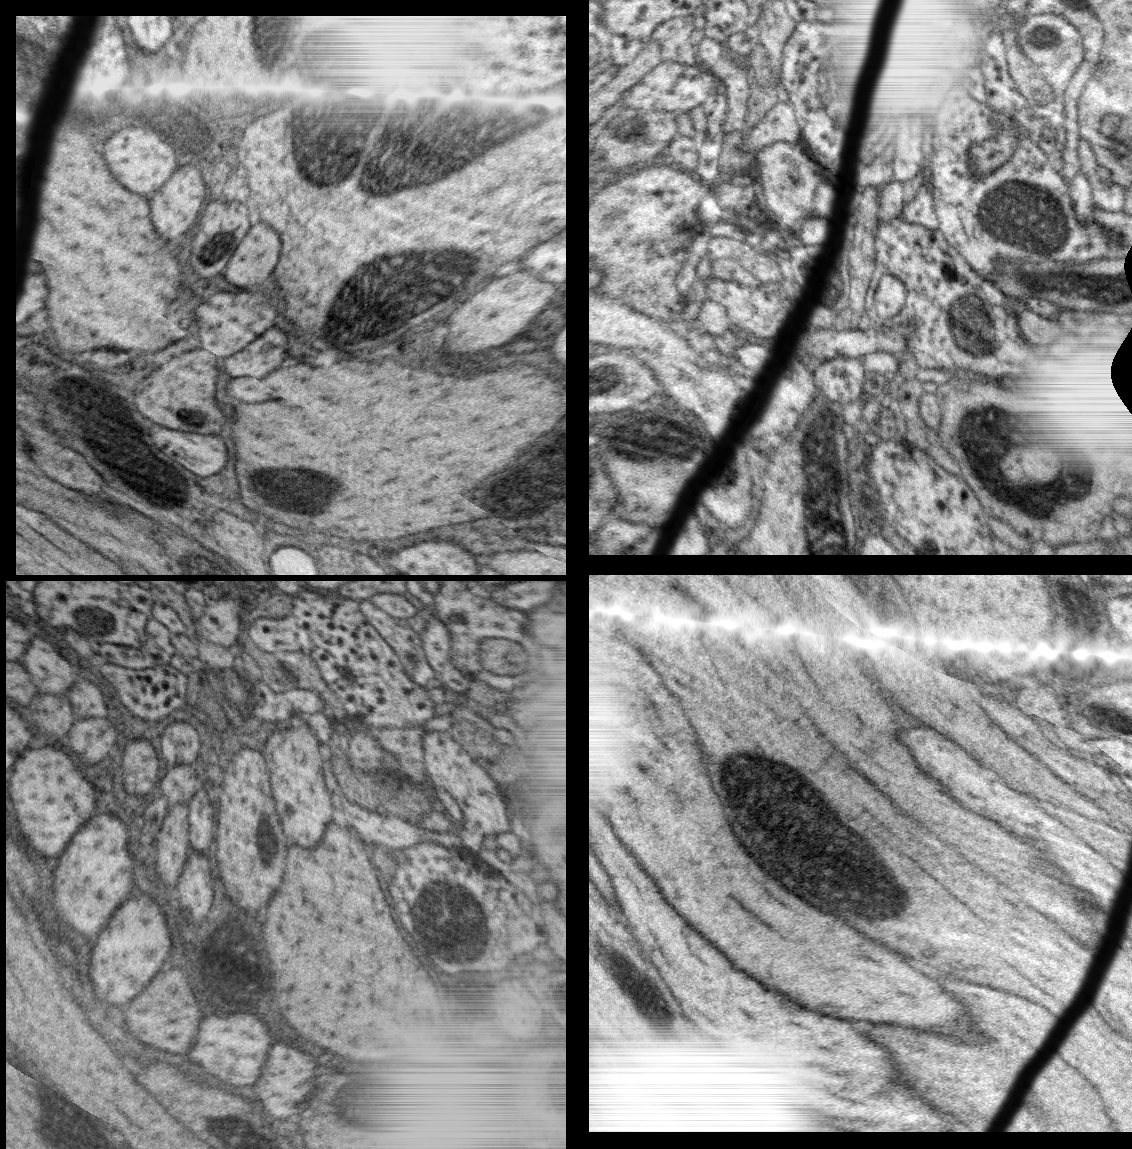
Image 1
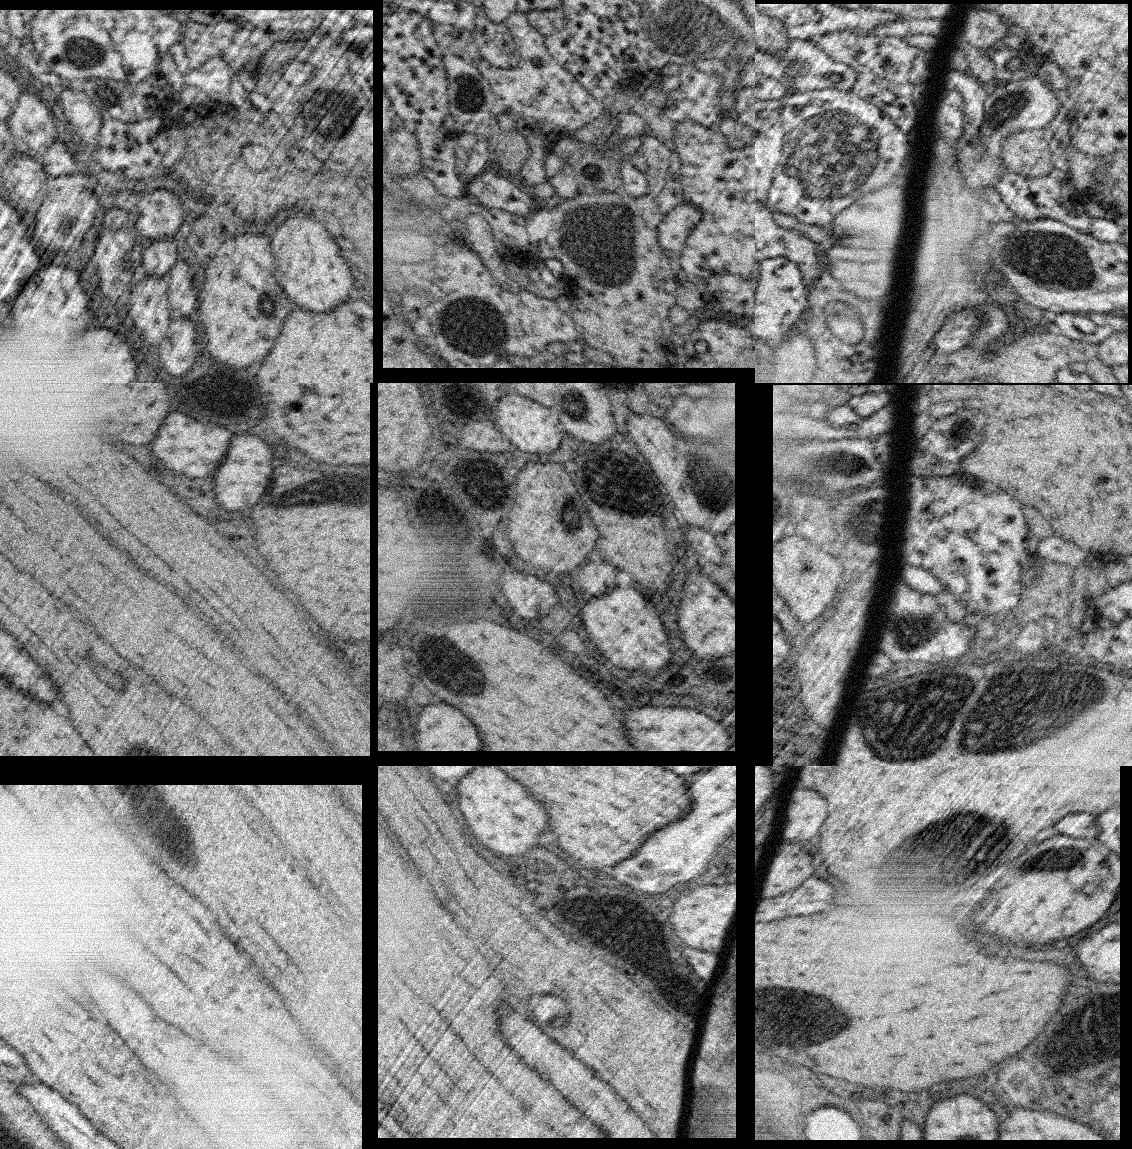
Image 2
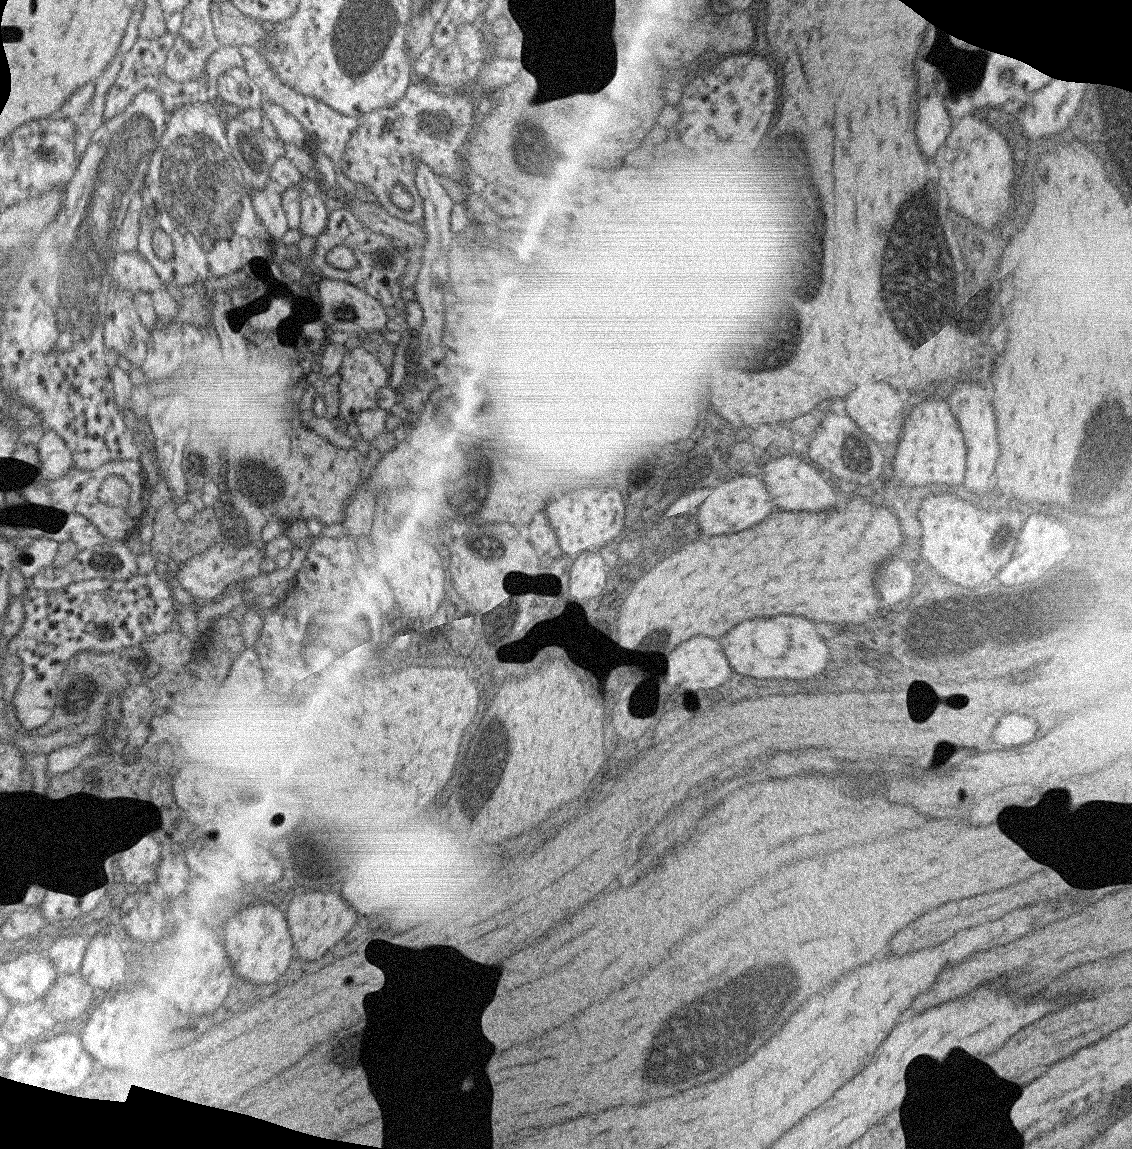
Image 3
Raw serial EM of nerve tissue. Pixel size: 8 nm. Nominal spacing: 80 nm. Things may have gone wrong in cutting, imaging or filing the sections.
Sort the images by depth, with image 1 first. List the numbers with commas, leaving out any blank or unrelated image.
1, 3, 2

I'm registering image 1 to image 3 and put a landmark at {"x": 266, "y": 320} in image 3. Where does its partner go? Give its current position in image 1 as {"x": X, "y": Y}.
{"x": 782, "y": 183}

